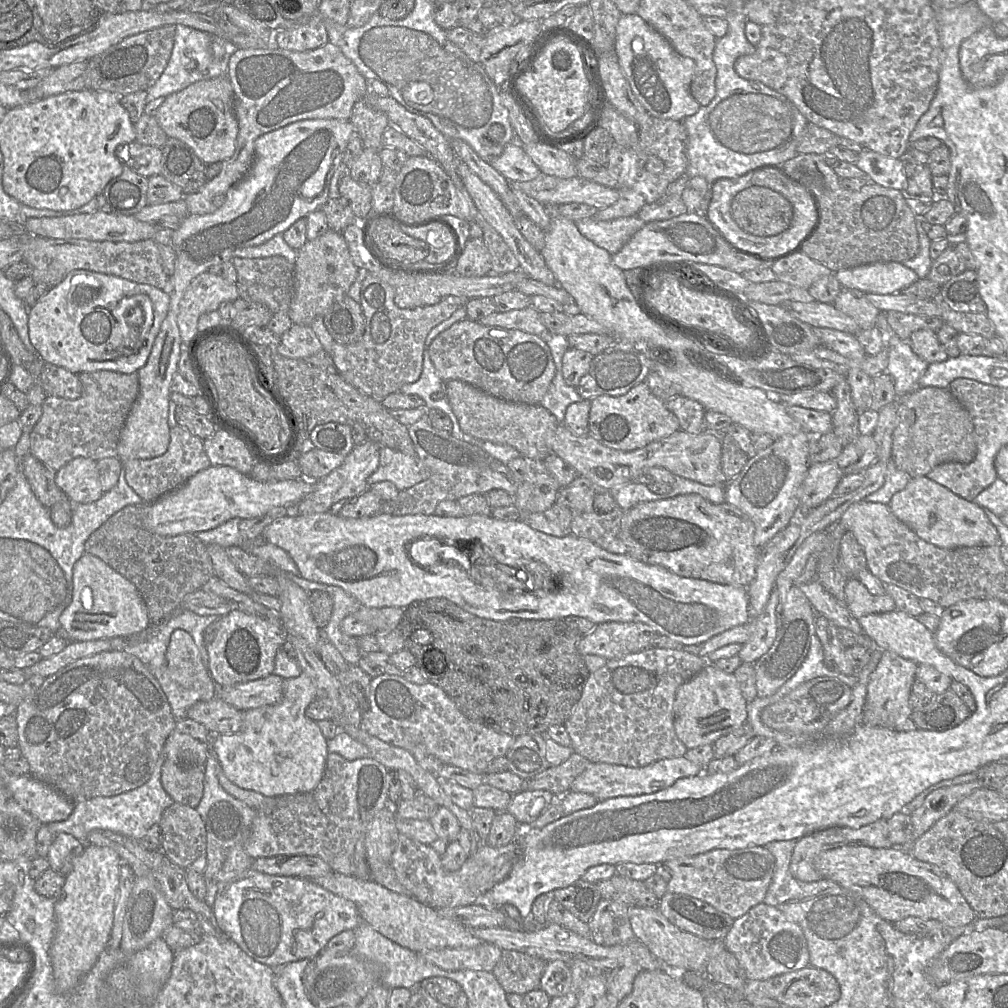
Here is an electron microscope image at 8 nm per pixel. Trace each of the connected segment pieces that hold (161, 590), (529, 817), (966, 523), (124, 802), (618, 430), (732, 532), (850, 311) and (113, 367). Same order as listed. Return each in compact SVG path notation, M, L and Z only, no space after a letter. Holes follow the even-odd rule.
M149 503L128 505L112 515L85 542L85 552L98 557L132 582L143 598L151 624L179 610L183 599L215 576L207 545L195 534L164 537L148 530L144 517Z
M521 790L513 794L505 811L509 812L521 826L528 826L538 819L557 797L545 790Z
M926 476L911 478L903 490L892 496L888 506L921 539L940 548L1002 545L997 529L982 507Z
M162 753L149 780L140 787L115 796L99 796L76 802L73 812L66 820L49 823L48 829L54 834L71 834L86 845L87 835L96 829L110 830L140 840L152 825L160 822L163 812L174 803L161 783L161 771L165 761L166 755Z
M645 381L631 388L621 396L600 395L591 400L589 415L589 435L599 443L612 449L633 451L643 448L656 440L665 438L680 430L680 423L675 414L666 406L666 402L656 397Z
M686 494L639 503L625 511L620 538L627 547L627 555L643 563L664 567L681 577L747 588L755 578L760 551L754 544L754 532L753 522L739 508L728 503L710 503L698 494Z
M841 288L833 304L836 309L853 318L860 330L874 327L880 312L867 299L866 293L856 289Z
M75 270L71 272L69 275L67 275L66 278L58 285L50 288L48 292L45 295L43 295L32 308L28 309L29 339L34 348L36 349L38 355L44 362L65 368L66 370L70 371L73 374L78 375L83 372L95 372L100 370L113 371L122 374L131 374L134 372L138 372L138 370L144 367L146 363L143 360L143 357L145 355L144 341L137 342L137 337L142 338L142 335L134 328L135 327L133 326L134 321L129 317L132 315L134 311L139 310L139 314L141 314L140 311L143 311L142 314L145 322L141 324L141 328L144 329L144 333L147 333L152 325L154 325L154 327L158 326L158 331L160 331L161 324L165 319L165 317L167 316L169 305L170 305L169 296L162 289L156 288L154 286L136 283L114 275L107 275L88 270ZM131 305L137 305L139 308L135 308L134 310L129 312L127 316L125 316L125 311L131 310L128 309L128 306Z

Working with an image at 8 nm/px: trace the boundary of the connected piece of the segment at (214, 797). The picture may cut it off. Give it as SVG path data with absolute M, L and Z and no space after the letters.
M209 750L209 757L205 764L204 793L198 807L196 808L205 823L207 839L209 836L207 814L210 807L216 802L228 801L233 798L233 796L228 794L219 783L217 776L219 764L220 763L215 754Z

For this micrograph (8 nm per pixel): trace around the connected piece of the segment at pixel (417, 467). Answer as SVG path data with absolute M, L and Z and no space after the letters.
M381 447L379 466L368 478L368 486L390 481L399 491L404 491L429 477L429 469L416 455L407 455L388 447Z

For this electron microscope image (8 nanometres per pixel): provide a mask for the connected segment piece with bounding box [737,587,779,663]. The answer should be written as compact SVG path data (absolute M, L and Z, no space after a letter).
M773 589L764 611L750 619L751 636L737 654L742 663L755 663L772 646L776 638L776 607L779 603L778 591Z

